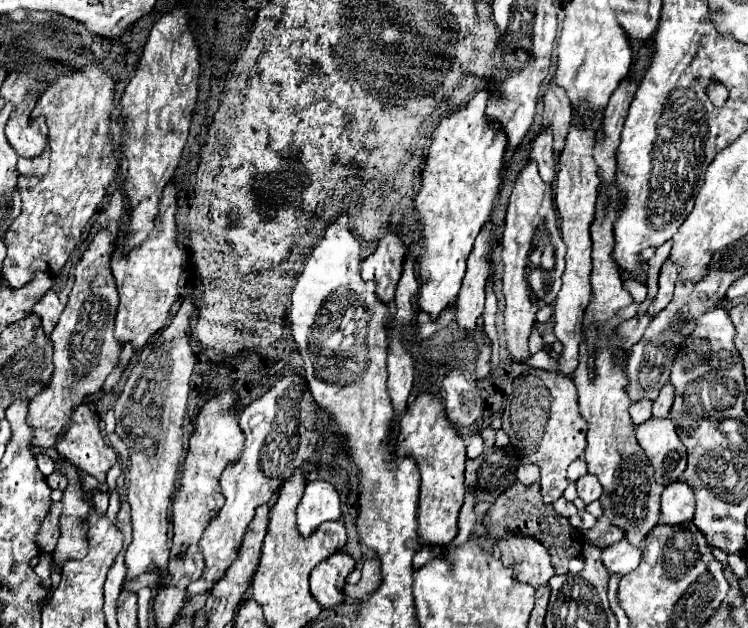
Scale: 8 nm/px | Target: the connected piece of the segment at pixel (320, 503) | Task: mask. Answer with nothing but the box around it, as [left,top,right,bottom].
[296,480,342,538]

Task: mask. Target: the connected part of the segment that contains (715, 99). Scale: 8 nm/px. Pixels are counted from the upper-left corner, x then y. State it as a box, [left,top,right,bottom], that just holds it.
[706,80,728,108]

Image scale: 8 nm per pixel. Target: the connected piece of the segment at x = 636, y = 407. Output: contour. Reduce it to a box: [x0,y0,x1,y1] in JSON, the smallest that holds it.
[628,400,652,426]

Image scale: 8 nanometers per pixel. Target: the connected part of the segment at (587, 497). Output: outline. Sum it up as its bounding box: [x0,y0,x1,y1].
[576,476,602,504]

